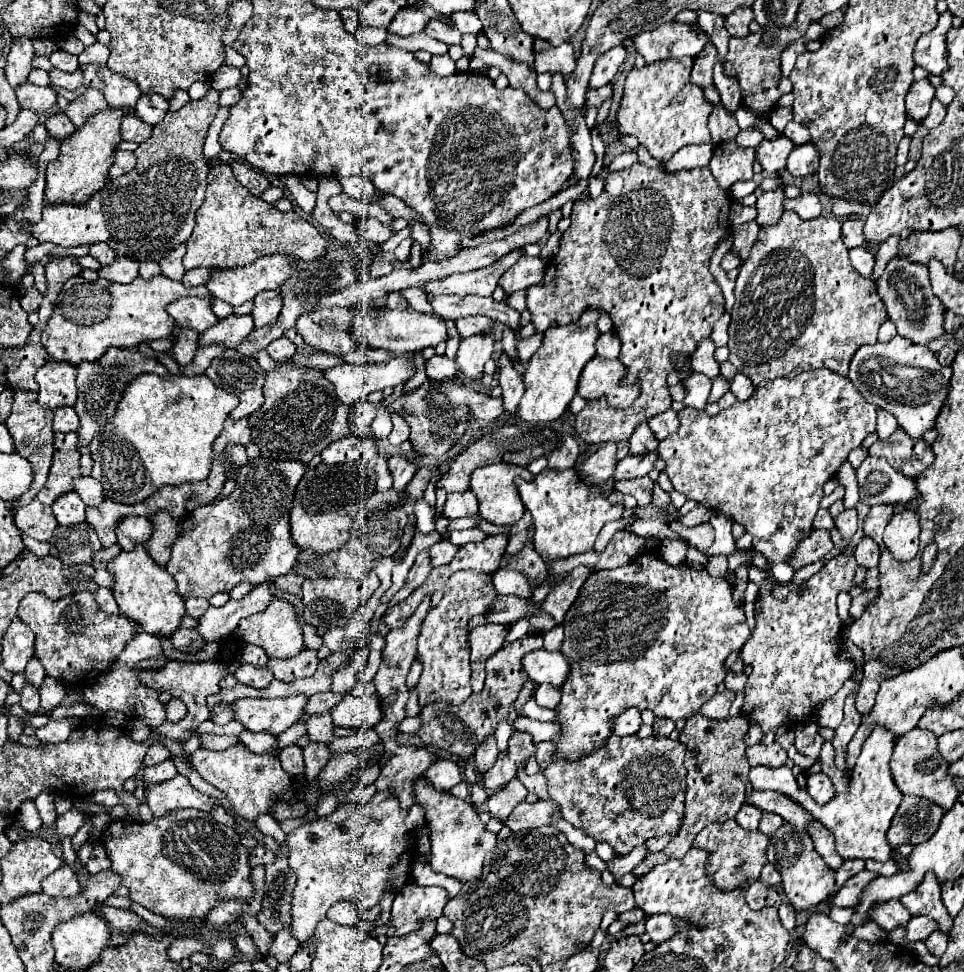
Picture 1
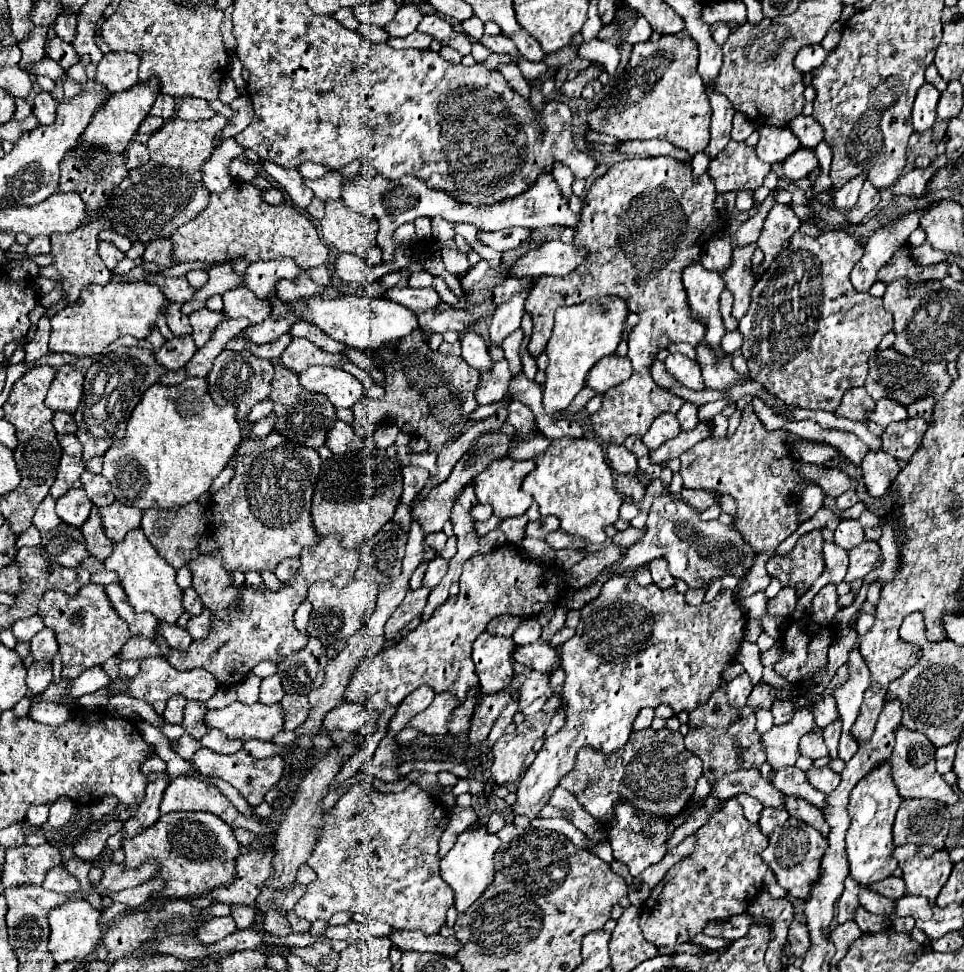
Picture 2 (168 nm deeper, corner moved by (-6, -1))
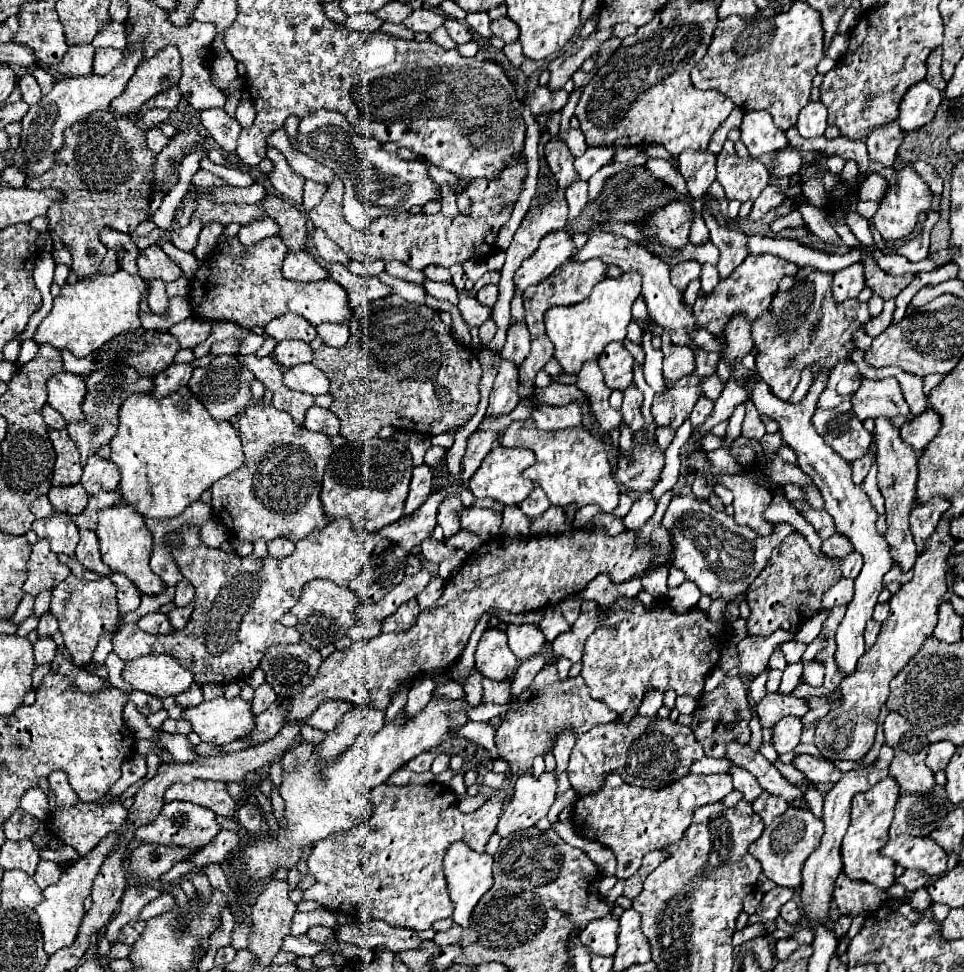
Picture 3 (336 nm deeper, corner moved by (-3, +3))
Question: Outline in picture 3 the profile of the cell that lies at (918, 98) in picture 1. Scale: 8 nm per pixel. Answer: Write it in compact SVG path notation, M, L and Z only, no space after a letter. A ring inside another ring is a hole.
M927 81L915 83L903 97L903 103L899 105L899 127L903 127L903 131L915 131L931 123L939 103L939 89L931 87Z

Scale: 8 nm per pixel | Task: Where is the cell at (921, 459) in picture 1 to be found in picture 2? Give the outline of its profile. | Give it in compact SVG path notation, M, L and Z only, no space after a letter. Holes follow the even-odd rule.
M920 417L906 419L900 423L890 423L882 433L882 451L890 453L904 467L910 457L922 447L922 437L928 423Z

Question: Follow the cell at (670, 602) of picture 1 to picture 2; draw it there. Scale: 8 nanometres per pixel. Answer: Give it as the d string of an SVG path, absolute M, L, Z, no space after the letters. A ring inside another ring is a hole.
M622 575L608 579L600 595L590 601L580 613L582 619L576 627L576 635L562 647L562 667L566 671L562 697L568 703L568 719L556 735L546 739L536 761L520 779L516 791L518 801L512 805L514 815L524 815L530 819L538 817L540 809L548 805L550 795L558 787L560 779L574 769L576 753L580 747L590 745L604 753L622 749L632 733L632 723L640 709L666 703L674 709L674 713L690 713L706 703L706 699L720 687L720 673L726 663L734 661L746 629L746 617L734 601L732 591L718 593L714 601L692 607L674 587L664 591L658 589L654 583L648 587L640 587L634 579Z

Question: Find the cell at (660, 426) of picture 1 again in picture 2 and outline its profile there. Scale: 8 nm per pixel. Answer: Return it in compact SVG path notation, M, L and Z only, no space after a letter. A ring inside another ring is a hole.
M684 403L682 405L682 409L678 411L678 421L680 421L680 425L682 425L682 429L684 431L688 431L688 429L694 429L696 425L698 425L698 405L694 405L694 403Z

